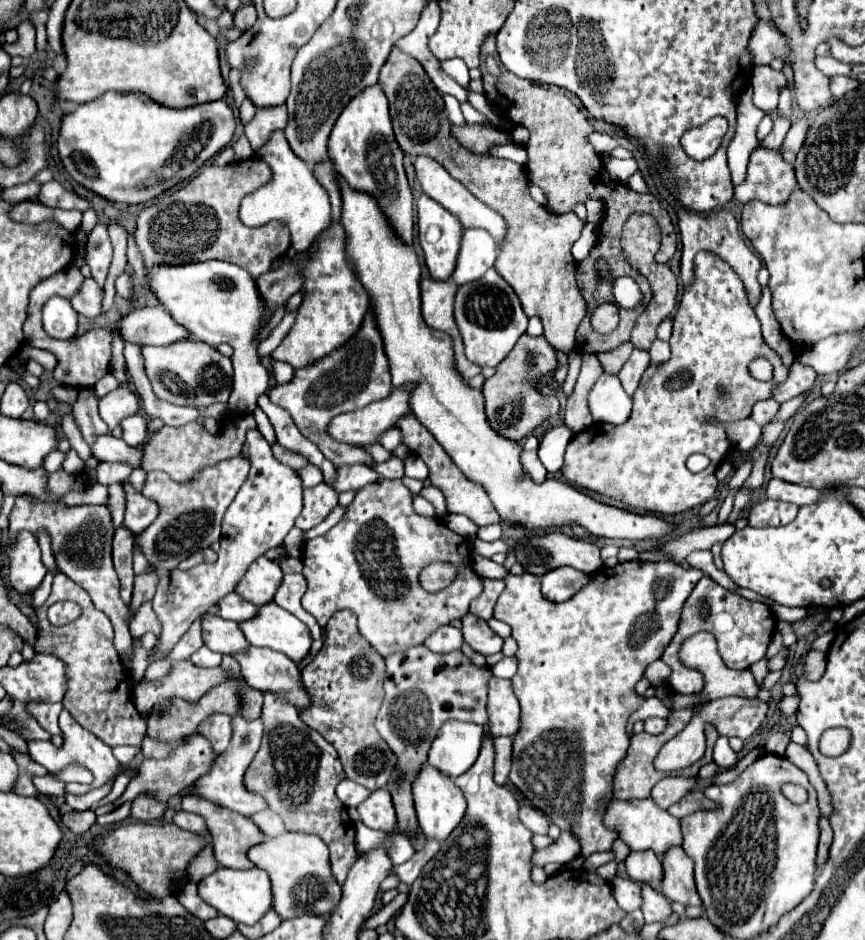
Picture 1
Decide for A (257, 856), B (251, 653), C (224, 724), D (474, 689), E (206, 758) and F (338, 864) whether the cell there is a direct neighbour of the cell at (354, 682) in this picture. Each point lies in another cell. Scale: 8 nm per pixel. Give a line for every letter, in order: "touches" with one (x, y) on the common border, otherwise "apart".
A: apart
B: touches (306, 691)
C: apart
D: touches (376, 716)
E: apart
F: touches (325, 740)

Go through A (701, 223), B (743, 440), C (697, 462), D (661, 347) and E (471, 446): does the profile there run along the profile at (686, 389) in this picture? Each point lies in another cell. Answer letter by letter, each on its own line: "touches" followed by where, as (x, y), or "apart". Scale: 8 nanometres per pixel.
A: touches (730, 267)
B: touches (728, 436)
C: touches (700, 470)
D: touches (669, 357)
E: touches (569, 484)

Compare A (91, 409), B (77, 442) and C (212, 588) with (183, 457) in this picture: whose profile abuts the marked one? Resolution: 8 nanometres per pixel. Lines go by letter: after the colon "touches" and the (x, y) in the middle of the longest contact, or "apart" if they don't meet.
A: apart
B: apart
C: touches (245, 439)

